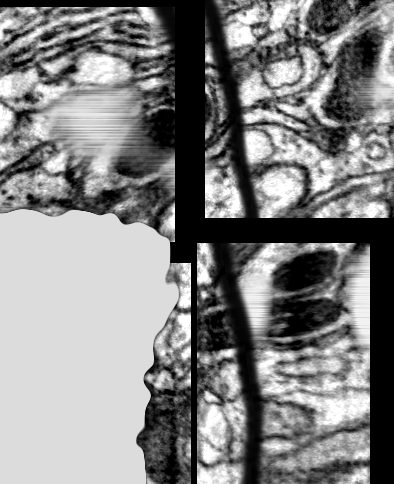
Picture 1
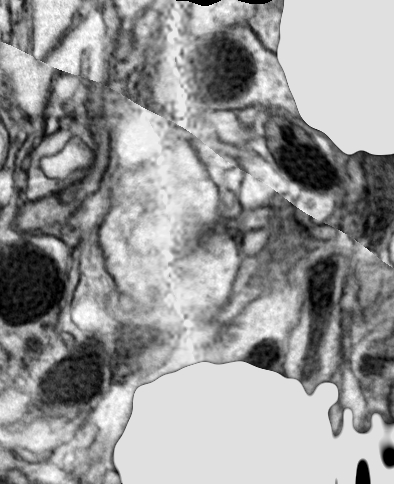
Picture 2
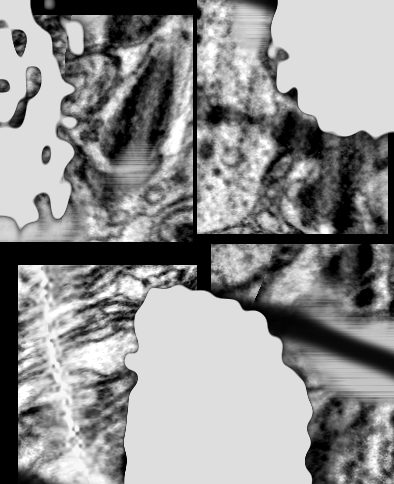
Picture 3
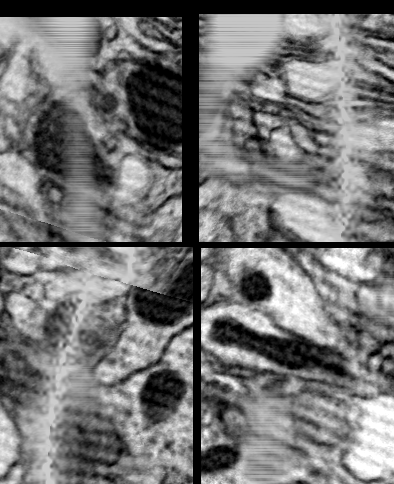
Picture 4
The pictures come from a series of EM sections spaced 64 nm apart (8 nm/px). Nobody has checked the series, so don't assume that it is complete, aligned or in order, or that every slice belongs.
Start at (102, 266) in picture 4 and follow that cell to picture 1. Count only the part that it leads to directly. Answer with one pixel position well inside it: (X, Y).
(223, 211)

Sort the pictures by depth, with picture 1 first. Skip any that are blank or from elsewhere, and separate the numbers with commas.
1, 3, 2, 4

